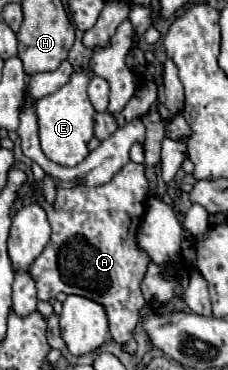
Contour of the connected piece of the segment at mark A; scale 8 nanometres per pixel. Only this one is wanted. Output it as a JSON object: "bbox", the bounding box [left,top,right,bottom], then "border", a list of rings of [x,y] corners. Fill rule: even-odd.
{"bbox":[29,162,149,352],"border":[[[129,162],[121,172],[113,176],[111,182],[103,186],[75,186],[75,188],[57,188],[55,204],[47,204],[39,194],[39,204],[45,208],[49,224],[51,224],[51,240],[45,250],[31,264],[29,272],[37,282],[39,300],[51,300],[59,292],[87,296],[105,306],[109,316],[109,332],[115,342],[123,344],[129,352],[135,352],[133,330],[139,324],[139,312],[145,306],[145,298],[141,294],[141,280],[147,272],[147,254],[137,244],[137,230],[147,206],[147,190],[149,182],[145,178],[145,166]]]}

